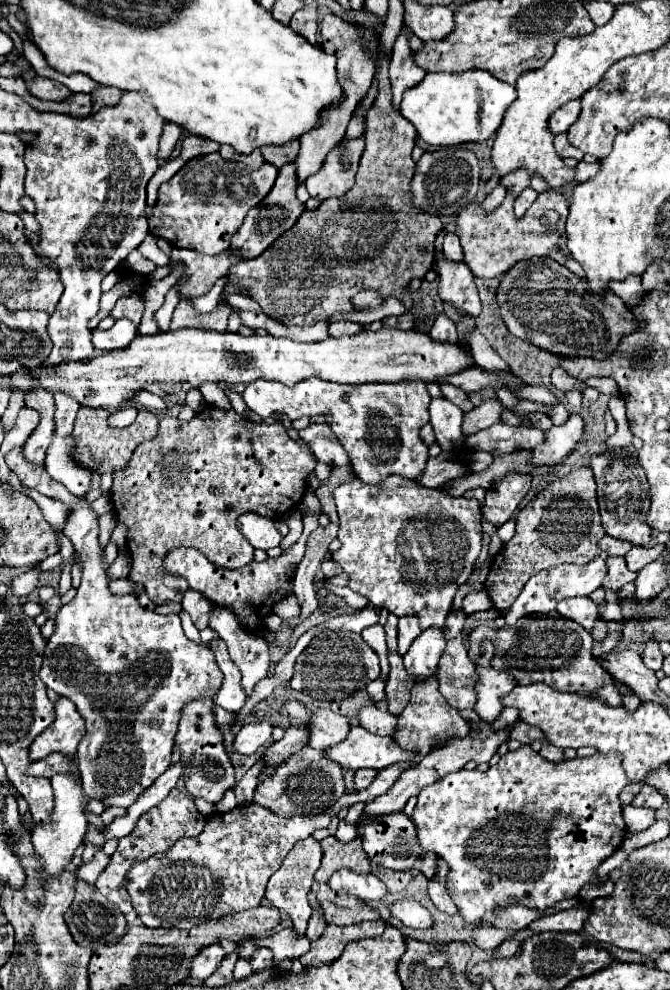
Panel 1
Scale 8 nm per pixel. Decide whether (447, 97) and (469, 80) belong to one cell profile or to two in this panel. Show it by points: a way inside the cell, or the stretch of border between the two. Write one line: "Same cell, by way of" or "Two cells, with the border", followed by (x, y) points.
Same cell, by way of (458, 92)

